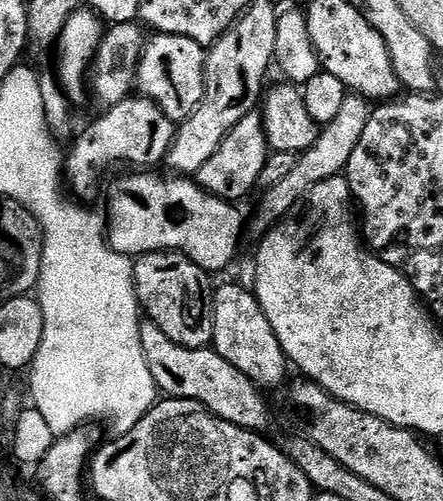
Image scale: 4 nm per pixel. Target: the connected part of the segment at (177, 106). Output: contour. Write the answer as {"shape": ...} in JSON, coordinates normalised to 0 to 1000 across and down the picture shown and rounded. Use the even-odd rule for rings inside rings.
{"shape":[[[363,68],[336,74],[307,138],[307,168],[314,186],[357,208],[393,246],[418,244],[447,216],[460,190],[463,94],[438,80],[400,68]]]}

